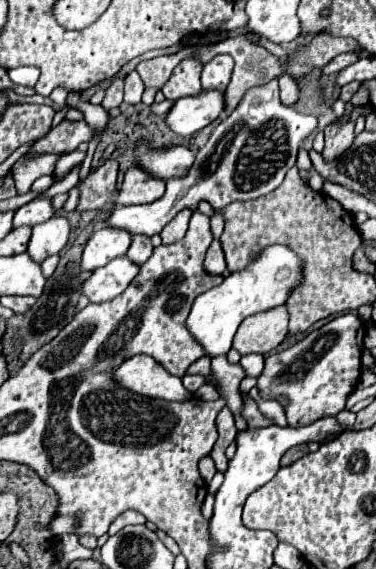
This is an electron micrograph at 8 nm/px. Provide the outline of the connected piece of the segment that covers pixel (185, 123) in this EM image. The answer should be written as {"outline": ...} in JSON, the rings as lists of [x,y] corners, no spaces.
{"outline":[[[202,90],[198,96],[178,98],[166,114],[166,124],[180,136],[192,136],[194,132],[208,126],[224,110],[224,94],[218,90]]]}

